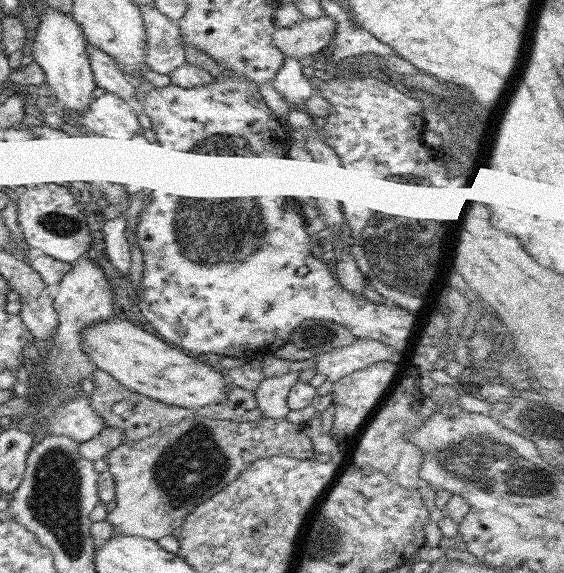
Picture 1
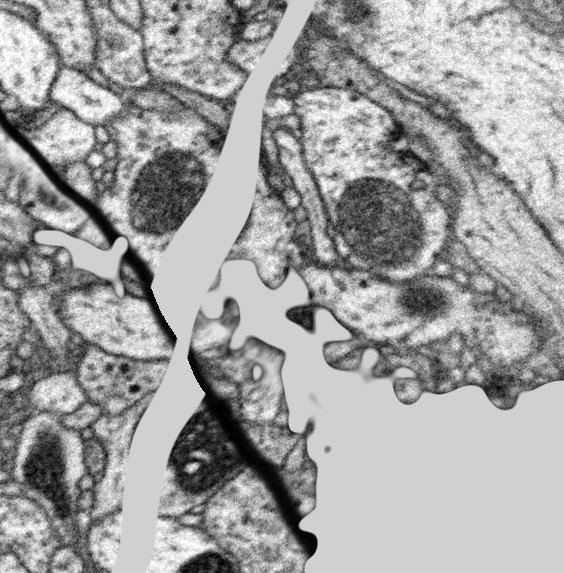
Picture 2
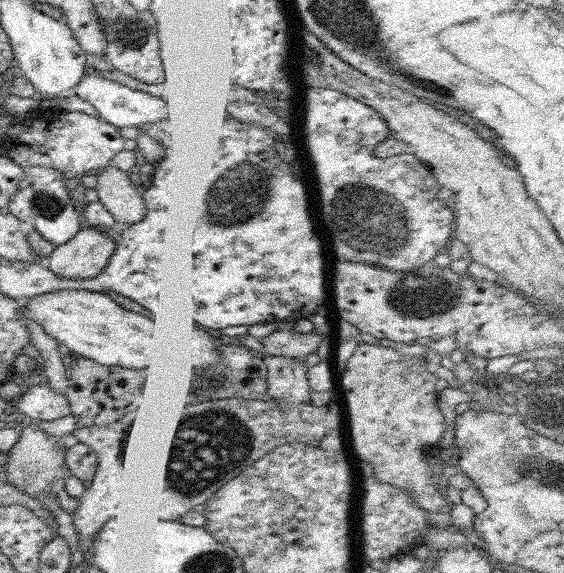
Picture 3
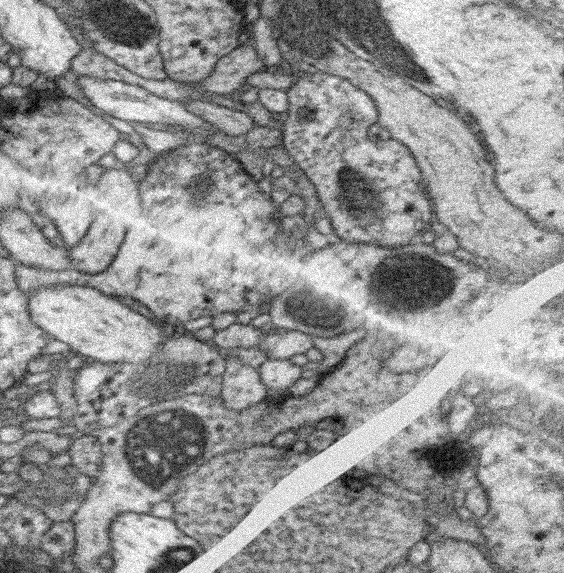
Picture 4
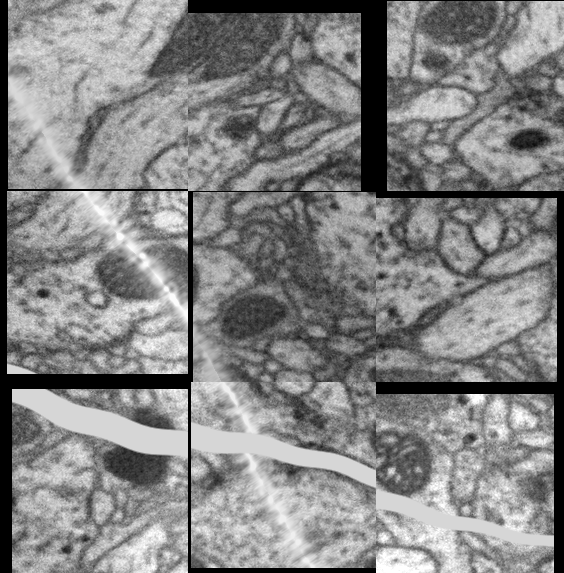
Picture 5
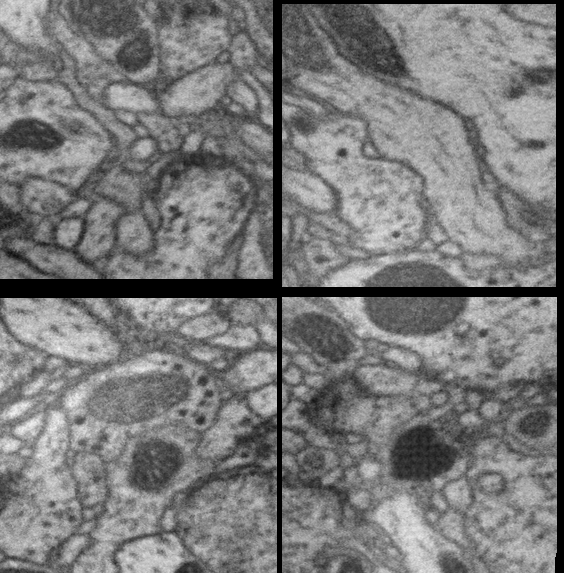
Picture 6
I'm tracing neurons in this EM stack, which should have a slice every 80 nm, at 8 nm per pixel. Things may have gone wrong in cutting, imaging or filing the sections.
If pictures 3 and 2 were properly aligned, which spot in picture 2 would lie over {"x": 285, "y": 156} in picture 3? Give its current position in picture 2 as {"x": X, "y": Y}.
{"x": 211, "y": 156}

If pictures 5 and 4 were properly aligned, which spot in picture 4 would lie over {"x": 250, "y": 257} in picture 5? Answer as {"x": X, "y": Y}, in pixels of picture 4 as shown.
{"x": 310, "y": 254}

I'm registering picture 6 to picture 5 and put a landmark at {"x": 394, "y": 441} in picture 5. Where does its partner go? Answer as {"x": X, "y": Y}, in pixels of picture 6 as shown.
{"x": 158, "y": 442}

